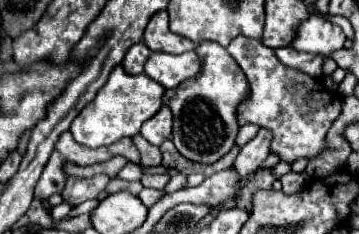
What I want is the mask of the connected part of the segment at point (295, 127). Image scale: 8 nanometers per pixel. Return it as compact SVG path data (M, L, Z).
M236 36L228 52L244 70L250 82L250 98L244 100L238 108L240 126L254 122L262 128L272 130L272 152L280 154L282 160L294 162L296 158L314 158L324 148L324 136L330 124L340 114L340 98L324 88L324 84L304 72L294 72L276 60L274 50L264 50L258 40L248 36Z

